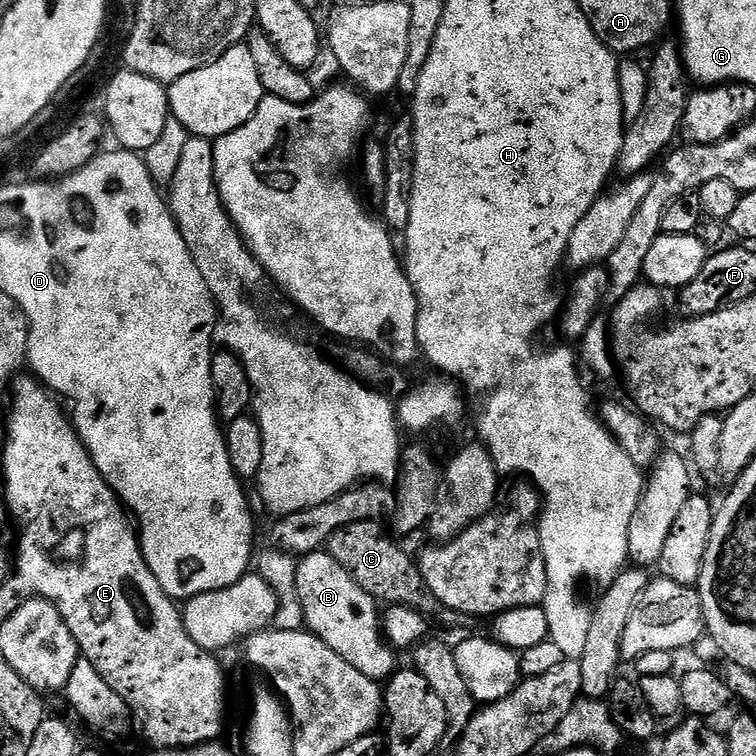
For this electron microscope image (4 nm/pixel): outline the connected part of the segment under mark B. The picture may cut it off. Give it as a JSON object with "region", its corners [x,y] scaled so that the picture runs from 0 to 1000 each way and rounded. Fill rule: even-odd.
{"region":[[[433,728],[413,730],[390,747],[389,788],[397,792],[393,794],[394,803],[402,813],[406,835],[463,876],[463,881],[499,902],[512,901],[525,888],[525,864],[505,840],[505,810],[500,795]]]}

